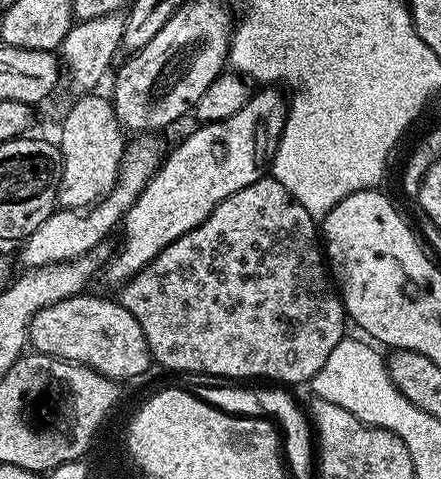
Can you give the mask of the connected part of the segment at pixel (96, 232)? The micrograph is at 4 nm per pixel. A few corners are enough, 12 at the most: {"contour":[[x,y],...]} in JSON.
{"contour":[[161,138],[127,142],[93,207],[56,209],[27,235],[22,267],[91,254],[157,173]]}

